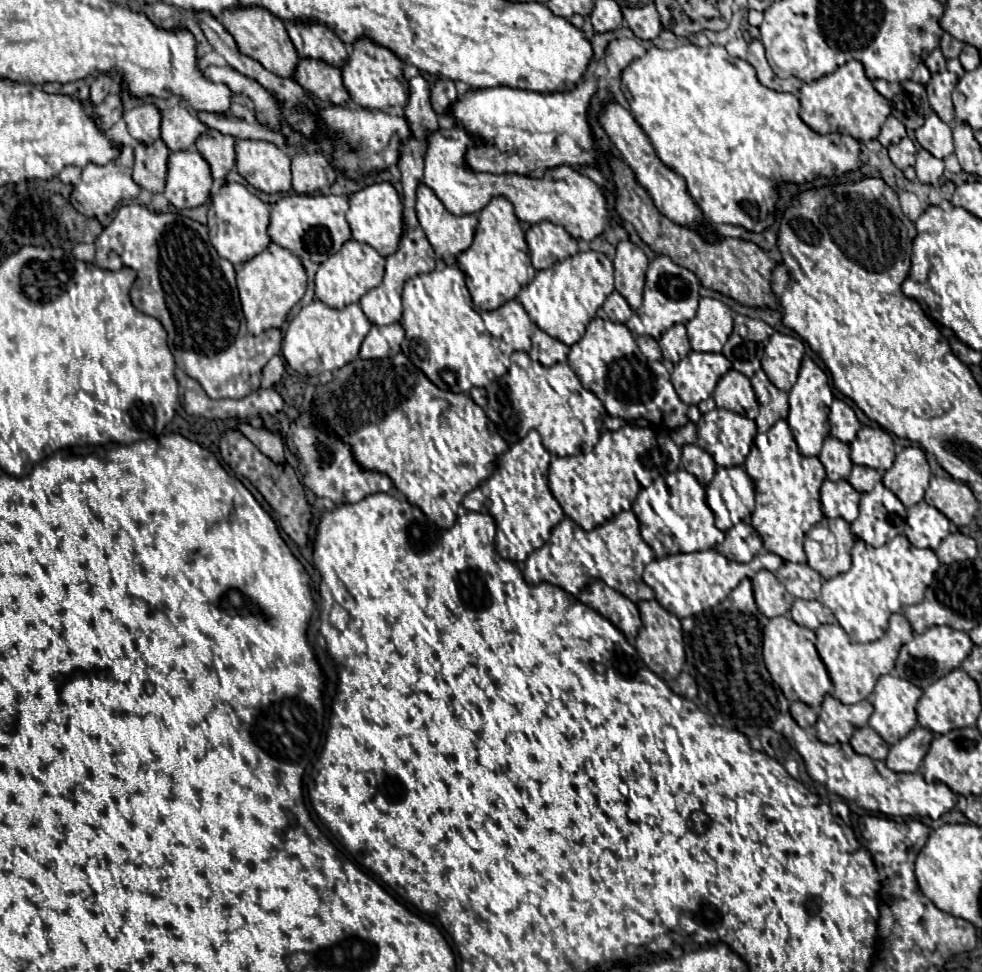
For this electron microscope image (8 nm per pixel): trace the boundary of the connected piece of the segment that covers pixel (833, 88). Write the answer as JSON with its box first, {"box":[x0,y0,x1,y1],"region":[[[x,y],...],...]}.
{"box":[800,61,890,141],"region":[[[848,61],[834,73],[806,83],[800,89],[800,105],[800,119],[816,133],[840,131],[844,135],[864,141],[876,139],[880,135],[880,127],[890,115],[888,101],[872,87],[870,79],[864,73],[864,67],[858,61]]]}

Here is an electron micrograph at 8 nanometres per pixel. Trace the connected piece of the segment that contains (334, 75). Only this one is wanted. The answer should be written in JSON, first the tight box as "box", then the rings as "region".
{"box":[294,59,350,107],"region":[[[300,59],[294,79],[310,91],[314,99],[350,107],[350,95],[342,83],[340,69],[316,59]]]}

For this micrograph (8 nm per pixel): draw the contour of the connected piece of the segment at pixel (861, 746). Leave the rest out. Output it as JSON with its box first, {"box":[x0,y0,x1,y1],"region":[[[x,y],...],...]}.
{"box":[850,727,888,761],"region":[[[862,727],[860,731],[856,731],[850,739],[850,745],[856,753],[866,755],[870,759],[884,761],[888,755],[888,743],[870,727]]]}

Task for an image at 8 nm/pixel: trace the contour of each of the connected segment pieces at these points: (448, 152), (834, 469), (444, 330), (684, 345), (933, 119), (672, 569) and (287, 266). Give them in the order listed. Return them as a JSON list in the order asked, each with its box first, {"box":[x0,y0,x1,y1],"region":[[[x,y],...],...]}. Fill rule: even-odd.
[{"box":[424,127,608,241],"region":[[[448,127],[436,129],[426,137],[426,153],[424,153],[424,183],[438,195],[438,199],[446,205],[452,215],[470,215],[482,211],[492,197],[506,197],[520,221],[530,225],[538,225],[542,221],[550,221],[568,229],[568,233],[582,241],[592,241],[596,235],[604,233],[608,227],[608,209],[602,197],[600,187],[590,181],[586,175],[568,165],[558,165],[546,169],[542,177],[518,175],[518,173],[484,173],[474,171],[466,163],[466,153],[470,147],[480,143],[480,139],[468,133],[464,127]]]},{"box":[818,437,854,481],"region":[[[826,437],[824,439],[824,447],[822,447],[818,459],[822,461],[830,481],[848,479],[848,475],[852,471],[852,465],[854,465],[852,459],[850,459],[848,443],[840,443],[836,437]]]},{"box":[400,267,532,393],"region":[[[456,267],[408,279],[403,287],[402,305],[400,323],[406,331],[402,353],[440,389],[466,393],[474,387],[486,387],[506,373],[514,351],[530,351],[532,321],[524,307],[512,299],[500,309],[480,311],[472,303],[464,273]]]},{"box":[658,324,691,363],"region":[[[676,324],[658,340],[665,360],[678,363],[691,351],[689,338],[684,324]]]},{"box":[916,111,954,159],"region":[[[930,111],[922,127],[916,129],[916,139],[926,151],[932,151],[932,155],[936,155],[938,159],[946,159],[954,153],[952,127],[946,125],[934,111]]]},{"box":[642,549,783,619],"region":[[[716,549],[708,551],[698,551],[698,553],[676,553],[668,555],[664,559],[654,559],[644,568],[642,575],[652,587],[652,577],[656,579],[656,585],[652,587],[656,593],[656,601],[660,603],[666,611],[676,615],[678,619],[692,617],[704,609],[710,609],[718,603],[722,603],[728,593],[744,579],[744,577],[754,577],[760,569],[766,569],[774,573],[783,563],[783,559],[774,553],[763,551],[756,555],[748,565],[746,563],[734,563],[728,561],[724,555],[720,555]],[[662,583],[662,585],[660,585]]]},{"box":[236,243,308,335],"region":[[[272,243],[264,253],[240,265],[236,279],[240,289],[242,311],[244,311],[248,331],[252,335],[260,335],[262,331],[272,327],[282,327],[288,313],[304,297],[308,285],[308,277],[300,259],[276,243]]]}]

